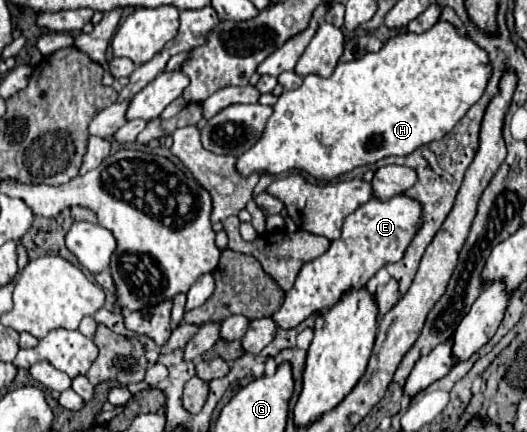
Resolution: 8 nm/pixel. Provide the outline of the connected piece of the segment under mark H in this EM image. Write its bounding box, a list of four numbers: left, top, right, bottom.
[237,21,491,181]

